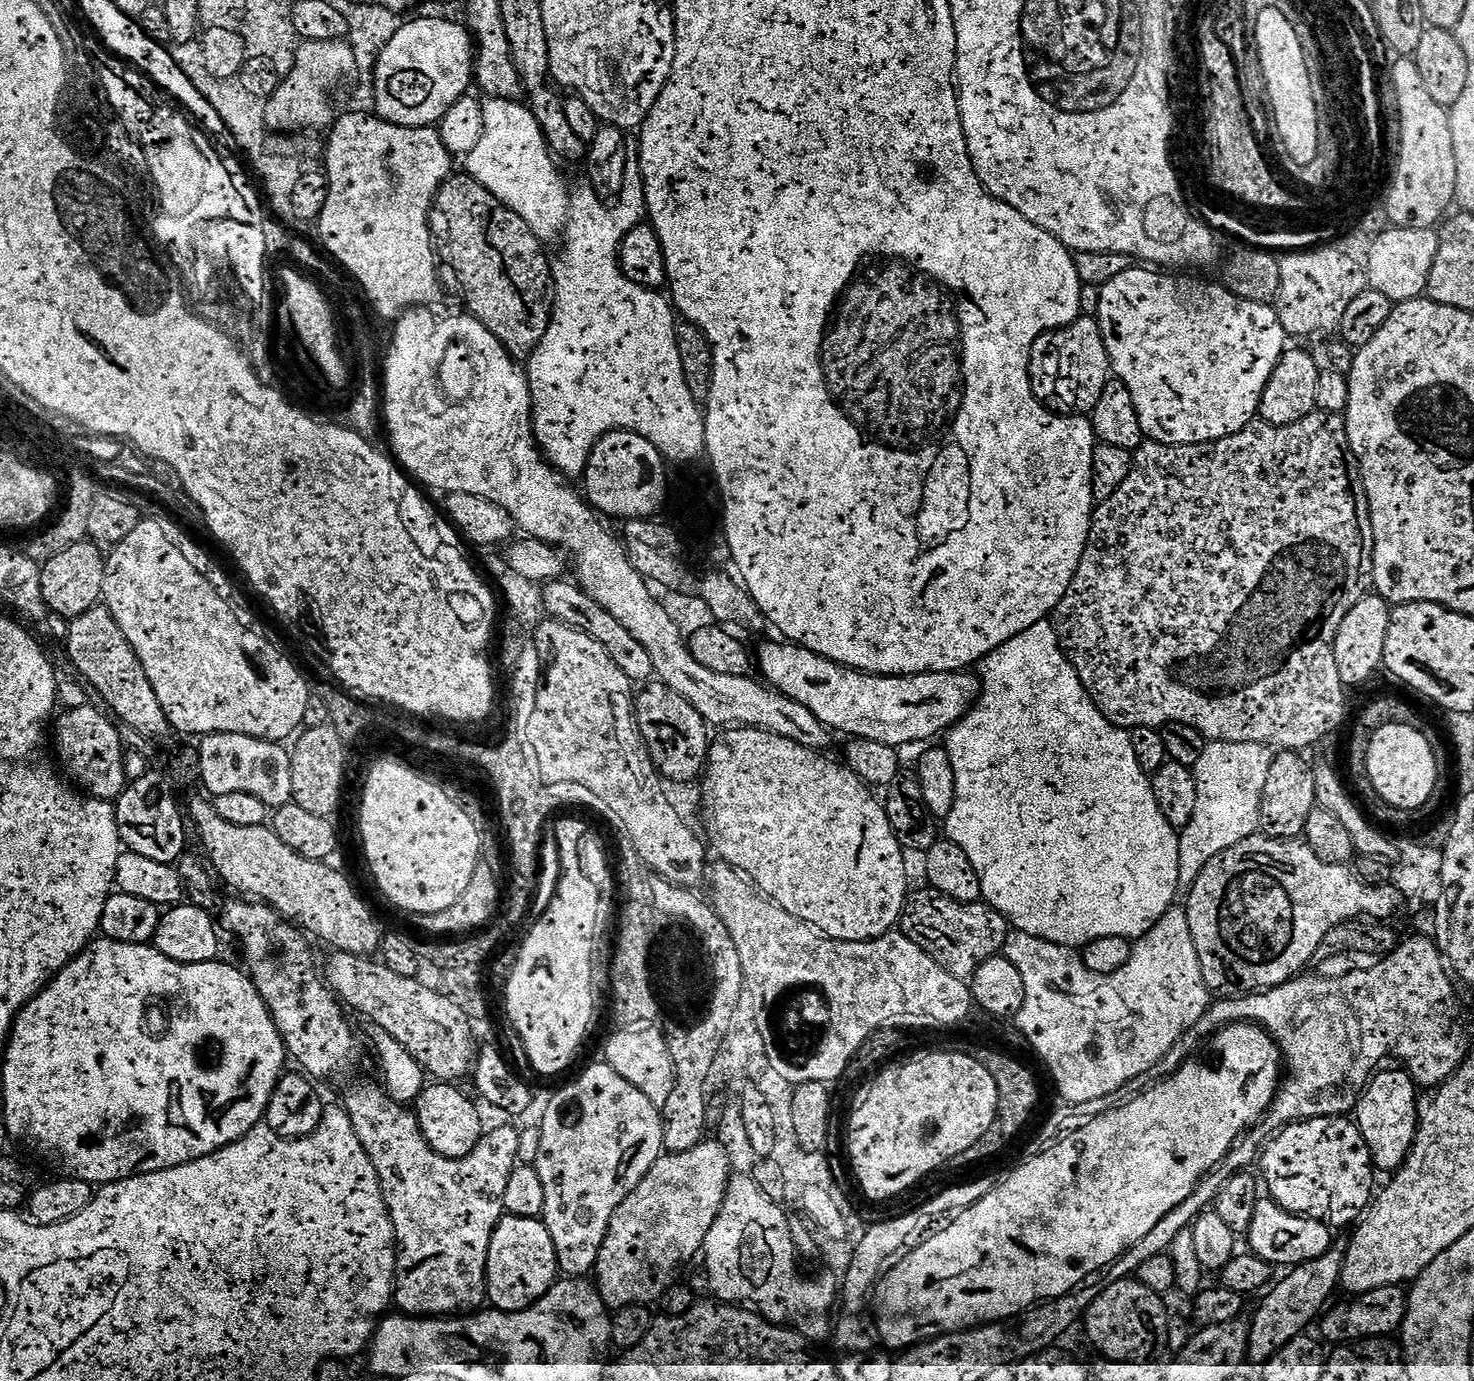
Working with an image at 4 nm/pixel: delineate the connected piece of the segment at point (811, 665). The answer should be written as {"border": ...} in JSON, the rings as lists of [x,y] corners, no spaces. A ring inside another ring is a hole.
{"border":[[[779,643],[764,644],[754,652],[754,664],[760,667],[763,683],[806,706],[825,728],[833,733],[845,732],[848,738],[884,743],[900,750],[903,744],[916,744],[919,740],[947,733],[944,724],[949,728],[955,726],[956,716],[964,717],[978,695],[977,677],[967,671],[874,676],[854,668],[843,668],[798,644]]]}

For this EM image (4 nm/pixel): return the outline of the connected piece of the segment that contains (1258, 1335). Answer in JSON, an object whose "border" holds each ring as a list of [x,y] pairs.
{"border":[[[1334,1246],[1314,1261],[1291,1267],[1280,1282],[1273,1283],[1269,1289],[1270,1294],[1265,1296],[1260,1309],[1255,1312],[1252,1326],[1248,1336],[1246,1335],[1246,1356],[1251,1363],[1267,1363],[1293,1343],[1298,1338],[1296,1336],[1300,1335],[1311,1321],[1313,1323],[1317,1319],[1325,1307],[1324,1302],[1339,1283],[1343,1263],[1343,1249]]]}

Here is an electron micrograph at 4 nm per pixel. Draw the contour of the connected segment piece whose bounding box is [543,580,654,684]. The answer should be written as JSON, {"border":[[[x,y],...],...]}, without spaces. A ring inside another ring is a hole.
{"border":[[[558,580],[549,585],[552,598],[548,596],[543,599],[545,613],[547,615],[549,613],[551,615],[549,617],[555,621],[579,628],[595,637],[606,652],[610,654],[611,660],[632,683],[639,684],[639,682],[644,682],[648,678],[651,679],[654,673],[649,652],[646,651],[645,647],[633,638],[633,635],[621,626],[612,615],[606,614],[596,603],[592,602],[577,585],[570,582],[569,584],[566,583],[566,580]]]}

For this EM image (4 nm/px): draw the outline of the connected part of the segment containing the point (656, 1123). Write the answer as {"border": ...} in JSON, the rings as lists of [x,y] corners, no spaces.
{"border":[[[606,1062],[599,1063],[590,1065],[573,1084],[558,1089],[549,1098],[544,1121],[540,1124],[540,1145],[536,1148],[534,1161],[538,1178],[546,1190],[574,1192],[574,1204],[570,1208],[564,1204],[568,1198],[558,1200],[562,1202],[562,1206],[558,1206],[558,1218],[574,1218],[574,1232],[562,1236],[556,1234],[554,1238],[554,1242],[560,1246],[556,1252],[559,1271],[568,1278],[584,1278],[587,1272],[589,1275],[595,1269],[611,1216],[665,1151],[661,1109],[653,1106],[644,1094],[630,1086],[630,1082],[626,1082]]]}

